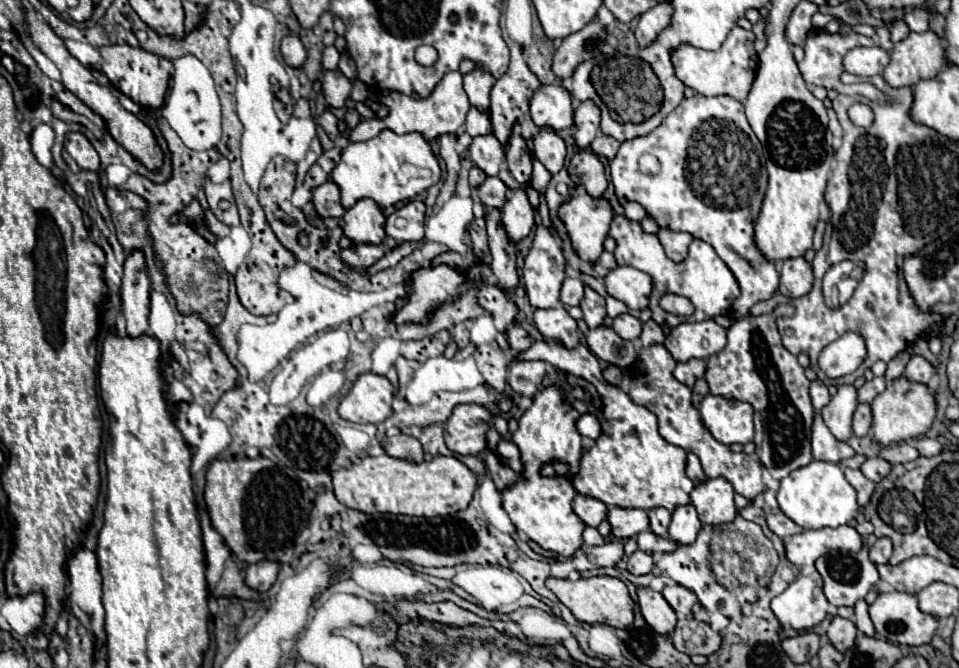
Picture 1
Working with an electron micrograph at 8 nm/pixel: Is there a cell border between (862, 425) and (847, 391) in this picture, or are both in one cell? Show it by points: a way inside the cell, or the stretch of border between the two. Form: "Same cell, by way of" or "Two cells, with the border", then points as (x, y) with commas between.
Two cells, with the border (854, 435), (852, 429), (852, 417), (855, 413), (855, 410), (857, 409), (857, 406), (860, 403)

